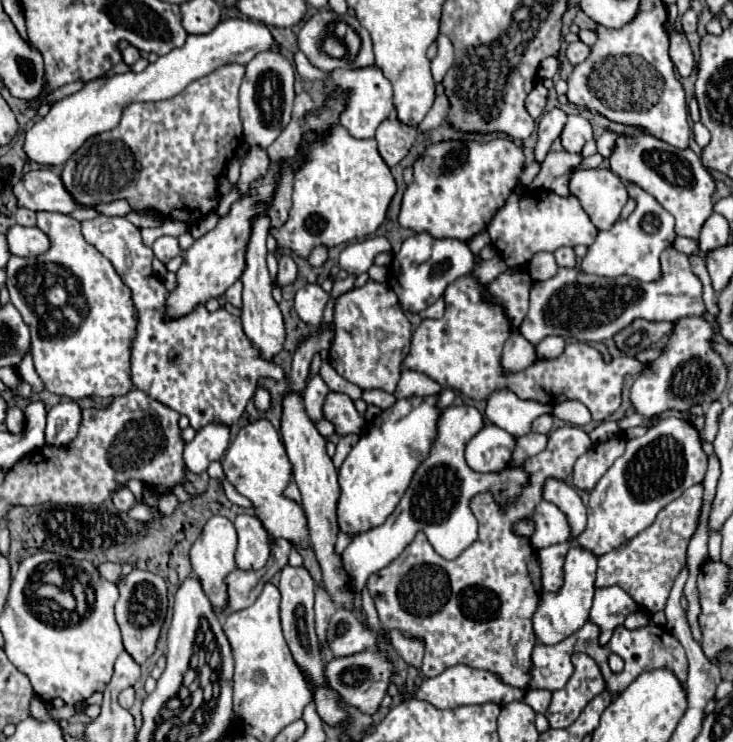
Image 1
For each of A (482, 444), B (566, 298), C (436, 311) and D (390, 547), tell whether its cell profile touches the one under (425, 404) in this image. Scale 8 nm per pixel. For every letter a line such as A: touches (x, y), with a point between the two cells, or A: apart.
A: apart
B: apart
C: apart
D: touches (410, 480)

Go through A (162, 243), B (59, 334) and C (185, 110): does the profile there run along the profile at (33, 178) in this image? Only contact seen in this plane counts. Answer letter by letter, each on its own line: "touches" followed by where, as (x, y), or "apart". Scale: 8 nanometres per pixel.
A: apart
B: touches (54, 211)
C: touches (68, 191)

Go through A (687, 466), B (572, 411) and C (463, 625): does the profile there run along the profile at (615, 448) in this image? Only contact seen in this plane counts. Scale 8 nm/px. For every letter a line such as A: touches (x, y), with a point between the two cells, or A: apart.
A: touches (610, 466)
B: apart
C: touches (578, 457)

